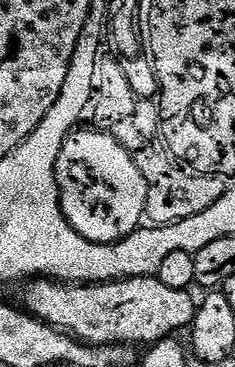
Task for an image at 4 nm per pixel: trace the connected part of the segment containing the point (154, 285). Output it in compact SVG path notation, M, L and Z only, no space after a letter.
M155 276L144 278L118 278L116 282L90 282L88 284L66 284L48 278L39 278L28 283L25 290L24 309L39 320L58 326L66 334L91 346L114 346L116 344L152 344L162 342L164 338L172 338L184 328L192 327L193 319L199 307L198 299L192 298L189 290L167 288Z

